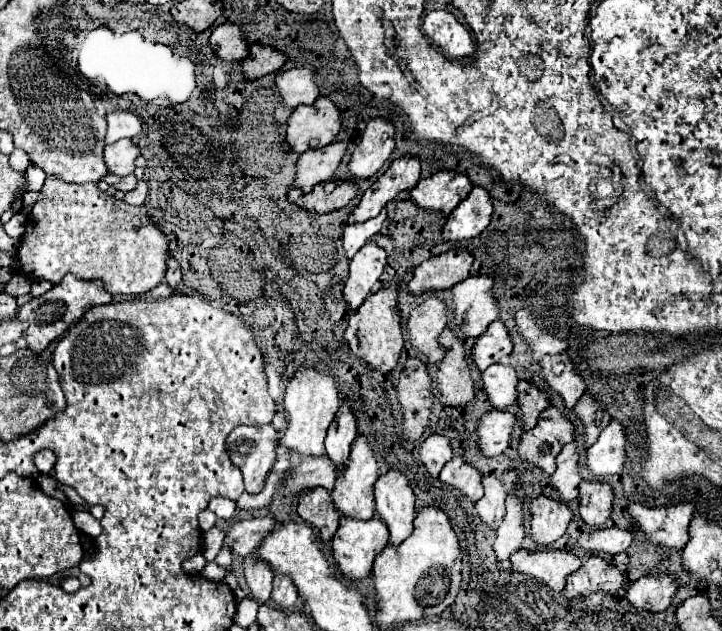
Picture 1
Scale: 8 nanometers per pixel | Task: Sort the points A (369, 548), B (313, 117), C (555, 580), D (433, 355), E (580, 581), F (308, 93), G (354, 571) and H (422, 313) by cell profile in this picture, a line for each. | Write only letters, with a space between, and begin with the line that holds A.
A G
B
C
D H
E
F

